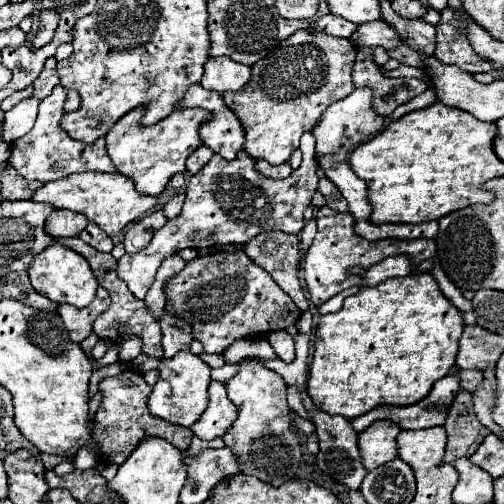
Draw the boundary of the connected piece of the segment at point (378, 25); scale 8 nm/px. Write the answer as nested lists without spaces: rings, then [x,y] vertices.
[[[374,20],[374,22],[366,22],[360,24],[356,28],[356,32],[350,36],[350,42],[354,46],[382,46],[386,50],[396,48],[398,44],[402,44],[394,32],[394,28],[390,28],[384,20]]]

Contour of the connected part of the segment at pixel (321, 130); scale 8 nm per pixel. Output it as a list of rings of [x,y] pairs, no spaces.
[[[358,88],[354,94],[346,96],[344,100],[330,104],[330,108],[322,112],[318,124],[312,128],[312,134],[316,138],[318,166],[324,170],[326,178],[330,178],[336,184],[336,188],[342,192],[342,196],[348,200],[350,212],[356,218],[368,218],[372,208],[366,200],[366,182],[352,172],[348,164],[348,152],[384,128],[384,118],[372,110],[372,98],[374,92],[370,92],[370,88]]]

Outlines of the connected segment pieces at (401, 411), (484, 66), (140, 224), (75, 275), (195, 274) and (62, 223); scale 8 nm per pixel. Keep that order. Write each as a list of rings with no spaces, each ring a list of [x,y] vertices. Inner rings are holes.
[[[452,372],[438,380],[430,394],[414,404],[414,406],[378,406],[364,416],[358,416],[350,420],[352,428],[360,434],[364,432],[372,422],[376,420],[390,420],[402,430],[420,430],[420,428],[432,428],[432,426],[442,426],[446,420],[446,412],[460,390],[458,374]]]
[[[450,6],[446,10],[440,12],[442,18],[436,24],[436,52],[434,56],[442,62],[442,64],[454,64],[470,74],[478,74],[478,72],[490,72],[490,62],[482,60],[474,48],[468,42],[466,36],[466,24],[458,18],[456,10],[452,10]]]
[[[158,210],[158,212],[152,212],[148,216],[144,216],[142,220],[130,224],[126,228],[126,236],[124,236],[124,246],[126,246],[126,252],[132,254],[132,252],[140,252],[142,248],[146,248],[152,240],[152,236],[168,222],[168,218],[164,216],[164,210]]]
[[[58,242],[48,246],[44,252],[40,252],[32,260],[32,264],[28,268],[28,276],[30,276],[32,288],[56,304],[70,304],[70,306],[82,308],[94,300],[96,290],[98,290],[98,282],[94,280],[94,274],[86,262],[86,258]]]
[[[244,250],[216,252],[190,260],[184,270],[174,274],[166,286],[168,312],[192,326],[192,336],[202,342],[206,352],[224,354],[224,350],[242,338],[254,334],[270,334],[284,330],[300,318],[298,306],[272,280],[272,276],[256,266]]]
[[[54,210],[46,222],[44,230],[52,238],[62,238],[62,236],[78,236],[86,228],[88,220],[72,210]]]

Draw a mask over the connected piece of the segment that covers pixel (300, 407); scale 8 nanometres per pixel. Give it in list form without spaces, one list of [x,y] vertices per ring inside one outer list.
[[[296,386],[287,387],[287,402],[290,407],[298,416],[302,416],[304,420],[310,420],[306,408],[304,408],[303,402],[300,397],[300,392]]]

